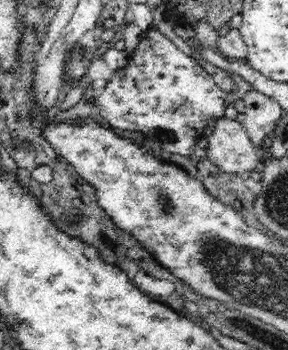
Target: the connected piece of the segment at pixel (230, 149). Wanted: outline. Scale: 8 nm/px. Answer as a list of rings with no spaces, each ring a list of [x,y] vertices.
[[[223,118],[217,120],[215,131],[208,137],[206,153],[206,157],[213,158],[213,164],[217,165],[219,169],[239,176],[249,175],[260,160],[260,154],[249,139],[245,127],[236,119]]]

